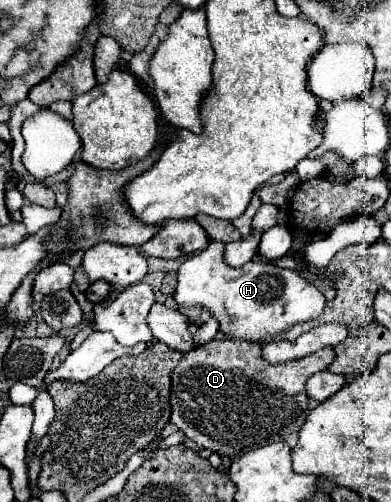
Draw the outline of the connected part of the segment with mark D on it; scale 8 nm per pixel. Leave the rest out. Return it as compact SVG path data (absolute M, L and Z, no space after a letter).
M214 339L186 353L174 369L170 423L182 429L196 445L236 457L242 449L264 443L306 411L304 383L310 375L326 369L332 359L334 349L326 347L302 359L270 365L262 357L260 343Z

